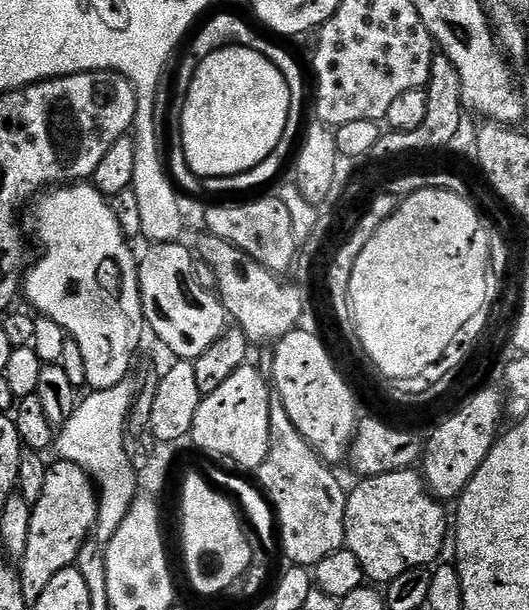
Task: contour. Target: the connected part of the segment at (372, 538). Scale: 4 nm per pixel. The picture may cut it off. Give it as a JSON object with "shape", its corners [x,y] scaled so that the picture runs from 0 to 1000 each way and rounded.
{"shape":[[[766,769],[760,772],[739,772],[728,779],[682,784],[679,787],[681,793],[660,808],[658,818],[654,816],[654,823],[650,825],[650,887],[656,902],[664,903],[665,911],[677,920],[677,926],[688,936],[690,944],[698,951],[705,949],[705,952],[701,951],[705,957],[718,956],[711,959],[732,959],[735,952],[760,939],[807,931],[807,923],[830,907],[832,895],[839,890],[839,838],[832,833],[837,830],[809,810],[807,800],[802,797],[800,784],[788,774],[784,779],[783,774],[784,770]]]}

